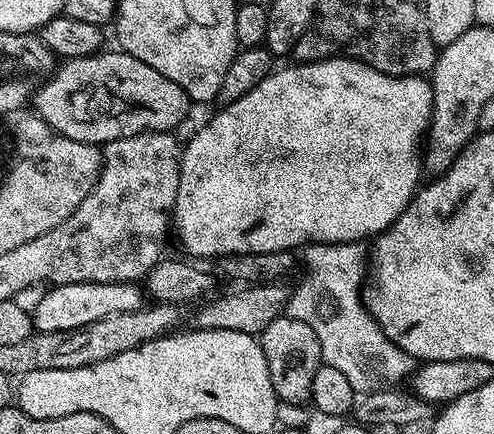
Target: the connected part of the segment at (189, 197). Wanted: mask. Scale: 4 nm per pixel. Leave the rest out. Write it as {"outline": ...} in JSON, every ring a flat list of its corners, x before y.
{"outline":[[339,54,330,56,327,60,296,62,293,65,293,68,277,67,269,72,265,80,255,84,246,94,242,94,242,98,223,105,219,109,221,112,209,124,202,125,193,134,188,145,183,145,180,158,180,185,174,209,174,232,180,235,181,242,188,247,189,257,221,258,251,252,296,250,309,244,364,242,367,241,367,236,375,238,385,232,404,213,404,207,416,195,421,183,420,176,422,177,422,141,425,139,428,125,432,123,431,83,420,74,391,76,379,72,369,64,363,64,361,60,353,60,351,56]]}

